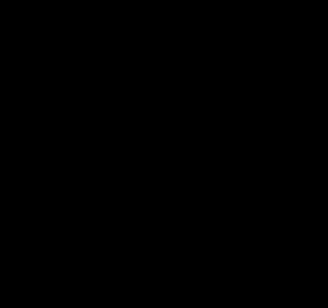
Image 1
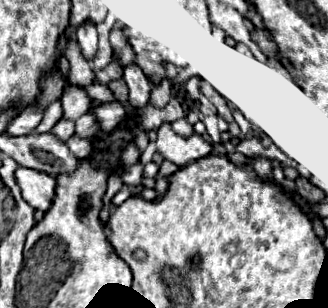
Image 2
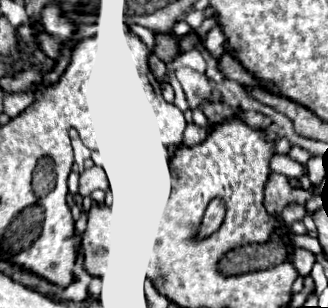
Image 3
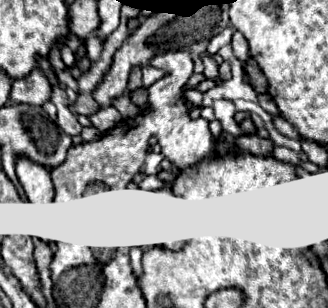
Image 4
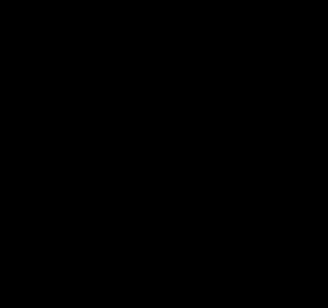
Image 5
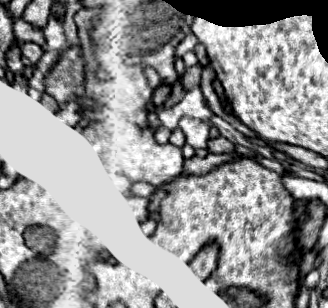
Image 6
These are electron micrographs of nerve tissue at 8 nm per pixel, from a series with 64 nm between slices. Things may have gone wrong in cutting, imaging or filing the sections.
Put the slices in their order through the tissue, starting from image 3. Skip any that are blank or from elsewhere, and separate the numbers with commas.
3, 6, 4, 2

